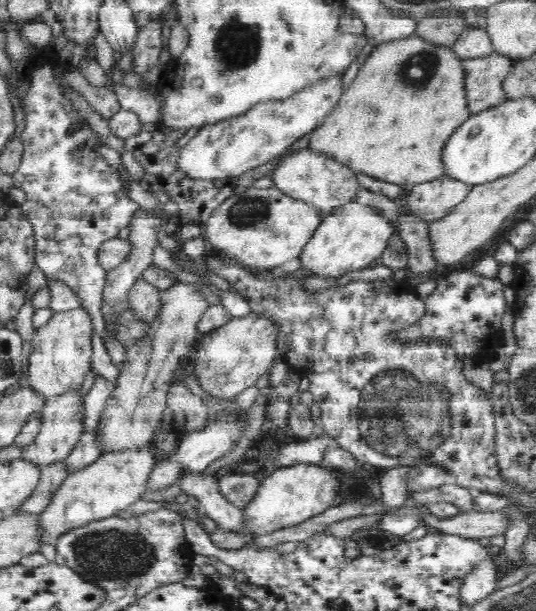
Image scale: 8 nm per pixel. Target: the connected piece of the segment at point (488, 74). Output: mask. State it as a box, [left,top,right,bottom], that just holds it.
[460,53,514,116]

